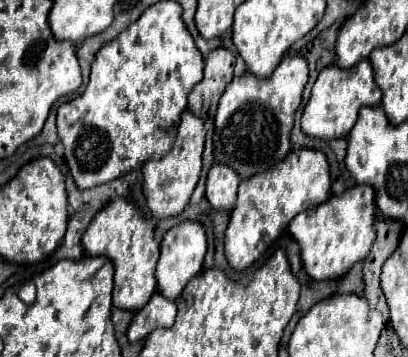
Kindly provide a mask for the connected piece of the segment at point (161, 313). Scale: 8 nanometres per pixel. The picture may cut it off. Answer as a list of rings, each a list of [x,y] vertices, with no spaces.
[[[159,291],[151,297],[151,301],[135,313],[129,329],[127,329],[127,337],[129,341],[141,341],[145,339],[153,329],[157,327],[171,327],[175,321],[175,313],[177,313],[177,305],[169,299],[165,299]]]

